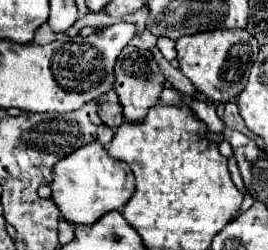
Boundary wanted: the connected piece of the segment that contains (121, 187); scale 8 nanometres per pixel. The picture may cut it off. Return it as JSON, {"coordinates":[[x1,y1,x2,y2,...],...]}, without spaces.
{"coordinates":[[94,140,54,166,54,182,50,188,54,204,68,222,92,224,106,212,124,208,134,194,134,174,122,160,114,160,106,148]]}

